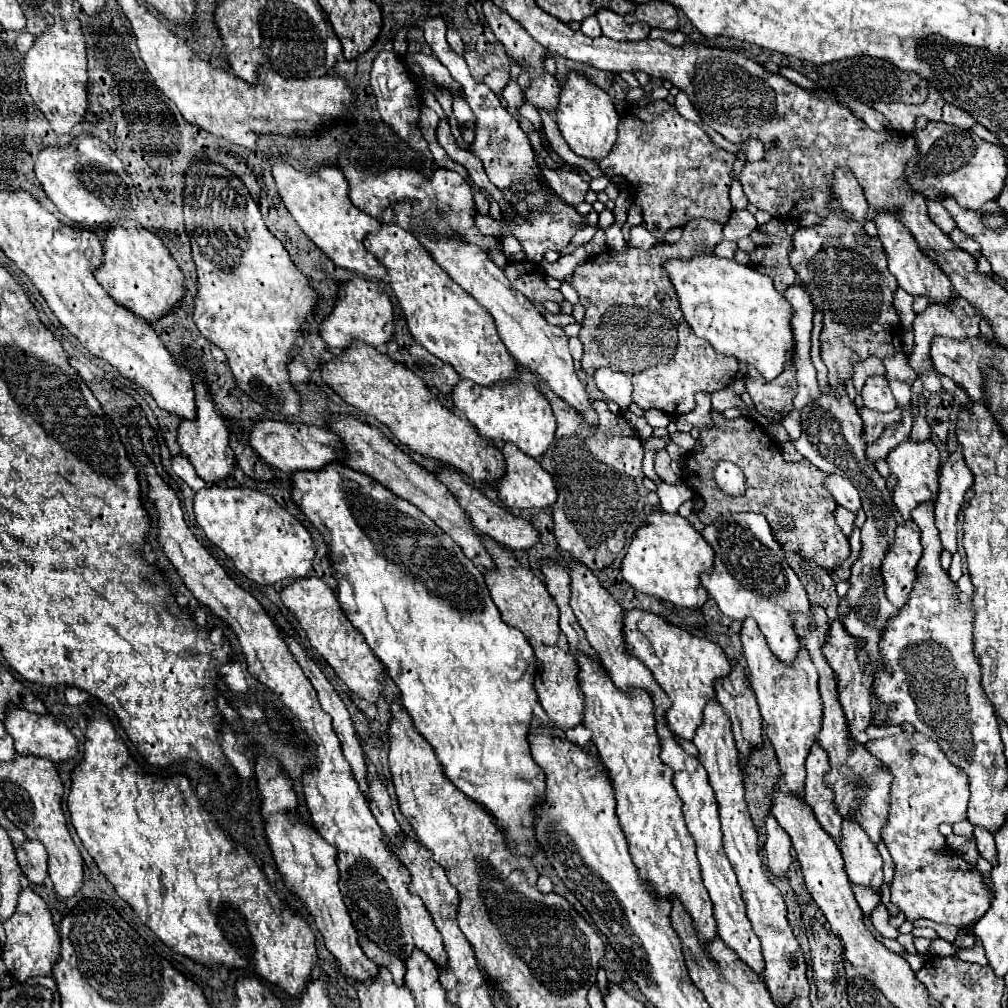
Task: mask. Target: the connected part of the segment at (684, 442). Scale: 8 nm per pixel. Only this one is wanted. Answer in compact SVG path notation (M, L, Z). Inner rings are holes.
M677 431L677 433L673 433L673 435L670 437L673 443L677 443L677 445L683 446L683 448L687 451L691 451L693 445L695 445L695 439L689 435L689 433L679 433L679 431Z

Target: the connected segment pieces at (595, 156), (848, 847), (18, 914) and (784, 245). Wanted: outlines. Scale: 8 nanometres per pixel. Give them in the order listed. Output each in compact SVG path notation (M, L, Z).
M569 71L565 75L565 81L559 93L559 105L555 107L555 119L567 145L577 155L593 161L599 161L601 157L605 157L605 153L609 153L609 149L617 139L619 115L613 107L611 97L581 71Z
M851 817L843 819L839 849L843 853L845 871L851 883L869 885L881 891L883 859L877 851L877 845L869 839L867 831L863 829L863 825L857 821L851 821Z
M31 887L21 889L17 909L3 925L7 941L1 951L1 957L7 965L9 975L21 983L37 975L51 975L51 967L59 957L59 933L55 931L47 903Z
M771 237L771 243L765 247L755 247L749 253L749 263L759 271L773 277L775 287L789 287L795 284L797 273L789 263L791 239Z

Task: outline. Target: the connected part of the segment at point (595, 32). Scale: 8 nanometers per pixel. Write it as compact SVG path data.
M593 15L583 21L583 33L592 39L602 35L601 27L599 27L599 23L597 23L597 19Z

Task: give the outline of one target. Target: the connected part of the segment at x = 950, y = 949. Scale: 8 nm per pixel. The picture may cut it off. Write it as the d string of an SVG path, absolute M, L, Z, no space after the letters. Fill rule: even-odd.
M935 939L931 941L931 949L929 949L931 955L939 955L939 957L955 957L957 953L957 947L945 939Z

